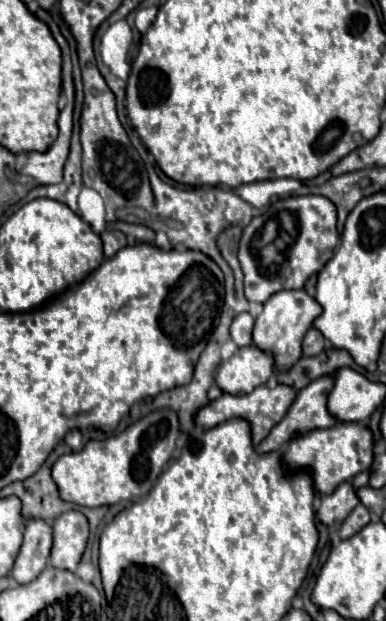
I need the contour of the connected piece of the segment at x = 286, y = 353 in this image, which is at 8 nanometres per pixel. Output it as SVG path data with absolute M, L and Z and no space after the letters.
M304 290L276 292L266 300L262 314L256 318L252 344L274 358L274 368L278 372L286 372L302 358L302 338L312 326L312 322L320 316L320 312L320 304L314 298L310 298Z

